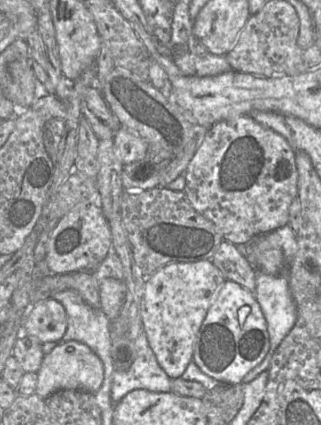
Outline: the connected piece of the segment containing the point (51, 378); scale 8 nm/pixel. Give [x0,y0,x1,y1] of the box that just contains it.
[36,340,104,399]

